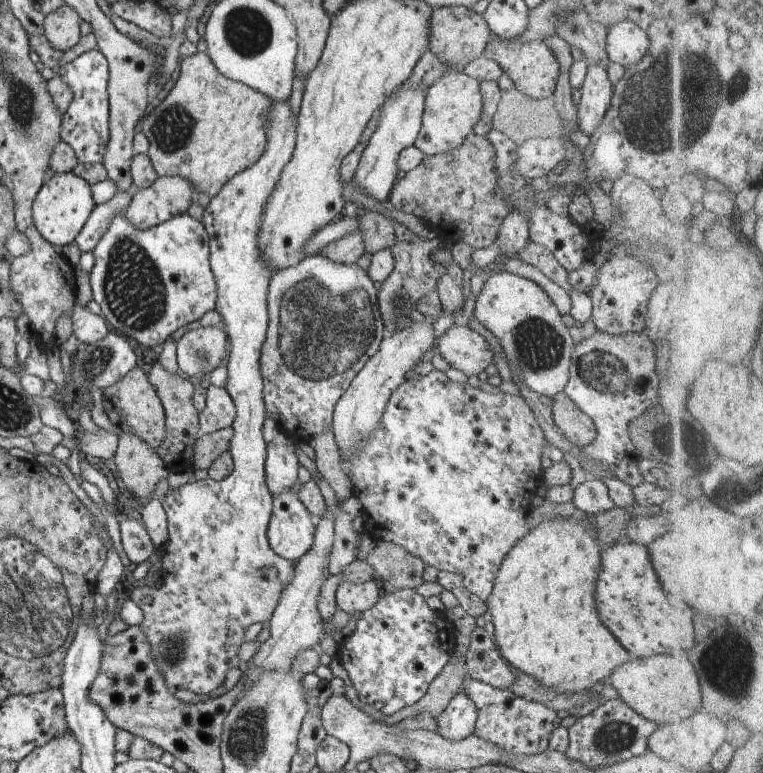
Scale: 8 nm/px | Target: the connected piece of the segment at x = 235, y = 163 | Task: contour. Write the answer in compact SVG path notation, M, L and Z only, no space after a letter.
M197 51L192 56L185 56L176 84L140 124L143 135L149 140L147 155L158 176L182 177L193 184L197 193L206 192L211 198L215 197L233 176L260 160L267 143L265 120L271 102L268 95L226 78L206 52Z

